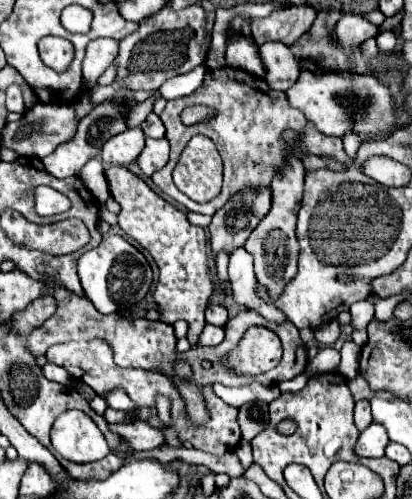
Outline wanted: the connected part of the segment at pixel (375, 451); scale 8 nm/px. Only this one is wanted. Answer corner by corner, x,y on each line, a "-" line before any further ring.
372,423
368,429
364,429
356,443
358,457
382,457
384,449
388,445
386,429
380,423

